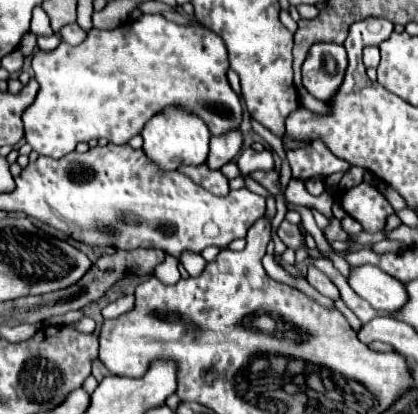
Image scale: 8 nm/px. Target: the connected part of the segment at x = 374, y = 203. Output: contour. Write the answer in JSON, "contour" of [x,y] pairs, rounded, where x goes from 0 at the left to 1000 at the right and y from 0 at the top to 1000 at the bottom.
{"contour":[[[861,442],[833,461],[813,461],[804,481],[818,505],[847,524],[880,563],[909,563],[923,543],[923,529],[943,514],[923,476],[885,442]]]}

